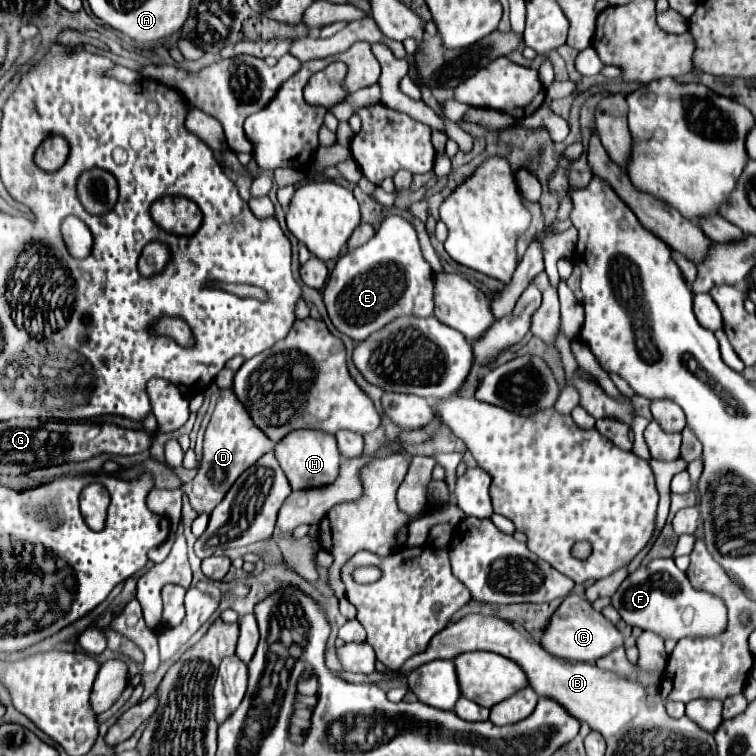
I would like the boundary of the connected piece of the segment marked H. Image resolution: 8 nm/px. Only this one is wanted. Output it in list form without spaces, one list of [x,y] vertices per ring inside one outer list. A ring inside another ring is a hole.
[[[309,429],[293,431],[293,433],[289,433],[289,437],[285,437],[285,441],[279,441],[275,445],[275,457],[281,465],[281,469],[285,471],[293,491],[325,487],[325,485],[331,485],[339,477],[341,453],[337,449],[335,435],[317,433],[317,431],[309,431]]]

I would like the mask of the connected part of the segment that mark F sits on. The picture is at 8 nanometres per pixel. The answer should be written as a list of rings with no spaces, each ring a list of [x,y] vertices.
[[[653,559],[647,565],[635,569],[613,593],[611,605],[619,611],[623,621],[631,627],[641,627],[659,633],[663,639],[683,639],[683,637],[701,637],[717,635],[725,629],[727,609],[719,597],[713,597],[703,591],[703,609],[699,603],[699,591],[689,585],[689,579],[683,571],[677,569],[673,559]]]

